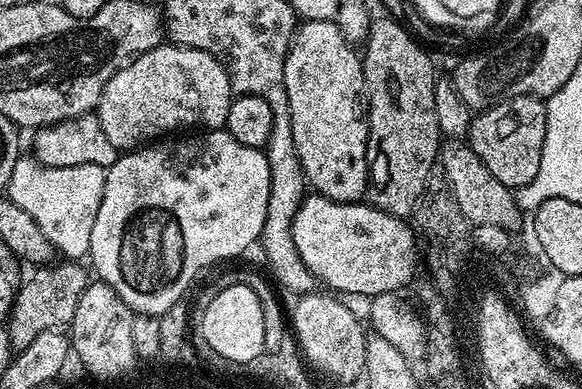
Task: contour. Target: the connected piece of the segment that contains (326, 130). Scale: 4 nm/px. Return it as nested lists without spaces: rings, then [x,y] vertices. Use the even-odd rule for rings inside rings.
[[[308,19],[292,36],[292,45],[284,64],[284,86],[290,107],[290,123],[294,135],[294,147],[304,169],[309,186],[321,197],[332,201],[359,202],[370,189],[370,146],[368,144],[368,119],[366,116],[366,90],[364,66],[353,42],[348,41],[329,21]]]

